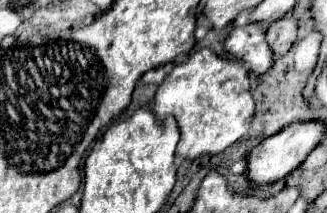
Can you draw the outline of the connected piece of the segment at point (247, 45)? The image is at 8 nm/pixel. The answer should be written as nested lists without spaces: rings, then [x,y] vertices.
[[[247,24],[245,28],[233,28],[225,40],[225,52],[245,62],[253,74],[267,72],[273,66],[273,52],[269,50],[269,44],[265,42],[265,30],[267,30],[267,24]]]

